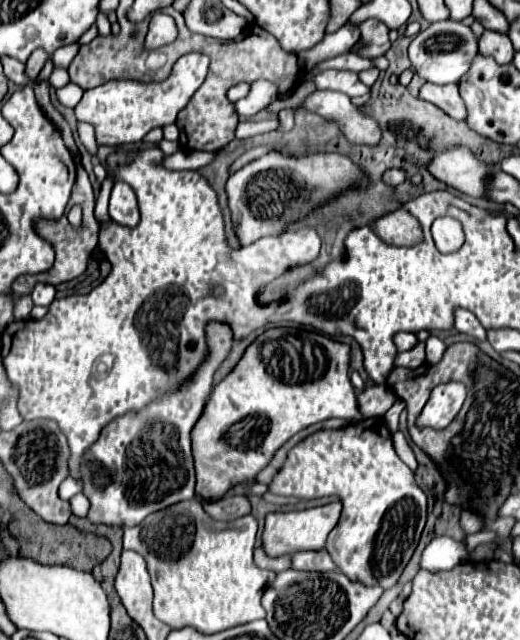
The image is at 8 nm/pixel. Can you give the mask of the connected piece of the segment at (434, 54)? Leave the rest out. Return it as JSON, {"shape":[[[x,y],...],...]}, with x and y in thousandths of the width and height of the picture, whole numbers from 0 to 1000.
{"shape":[[[844,33],[829,36],[817,48],[806,48],[798,61],[787,67],[787,95],[794,111],[829,130],[856,133],[856,130],[879,130],[887,117],[898,114],[898,105],[906,92],[917,86],[917,61],[906,52],[906,45],[879,33]]]}

